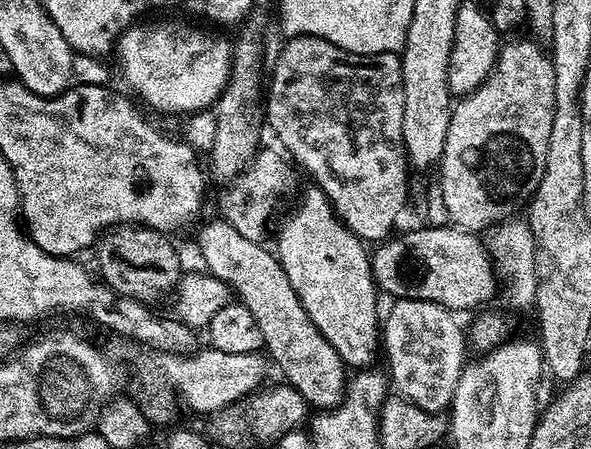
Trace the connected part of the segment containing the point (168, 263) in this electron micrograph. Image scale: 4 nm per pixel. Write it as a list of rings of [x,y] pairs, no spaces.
[[[117,224],[105,231],[95,249],[100,263],[99,279],[103,280],[119,296],[135,300],[156,302],[159,296],[173,291],[182,275],[180,256],[165,233],[148,228],[145,224]]]

